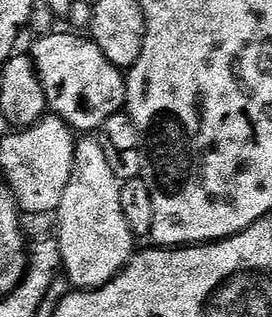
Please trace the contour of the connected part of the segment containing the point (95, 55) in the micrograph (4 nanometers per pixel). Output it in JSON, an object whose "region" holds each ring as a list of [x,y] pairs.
{"region":[[[54,32],[36,37],[29,49],[29,57],[35,61],[48,111],[70,126],[72,131],[98,132],[109,116],[120,113],[126,107],[127,80],[124,71],[105,60],[105,52],[101,52],[90,37],[66,33]]]}

